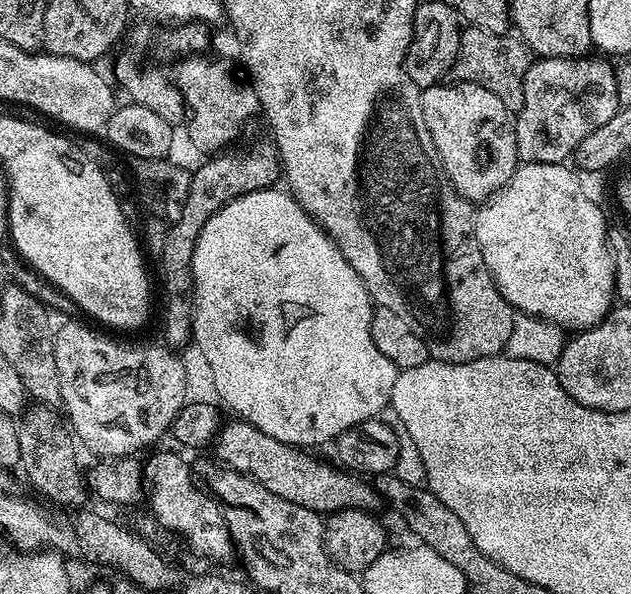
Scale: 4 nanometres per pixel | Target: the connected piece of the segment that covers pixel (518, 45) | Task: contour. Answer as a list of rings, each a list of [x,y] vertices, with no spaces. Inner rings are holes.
[[[478,25],[462,28],[457,58],[451,70],[454,82],[476,81],[487,87],[491,95],[503,99],[503,107],[517,114],[523,107],[523,79],[531,64],[531,50],[520,37],[509,33],[492,33]]]

